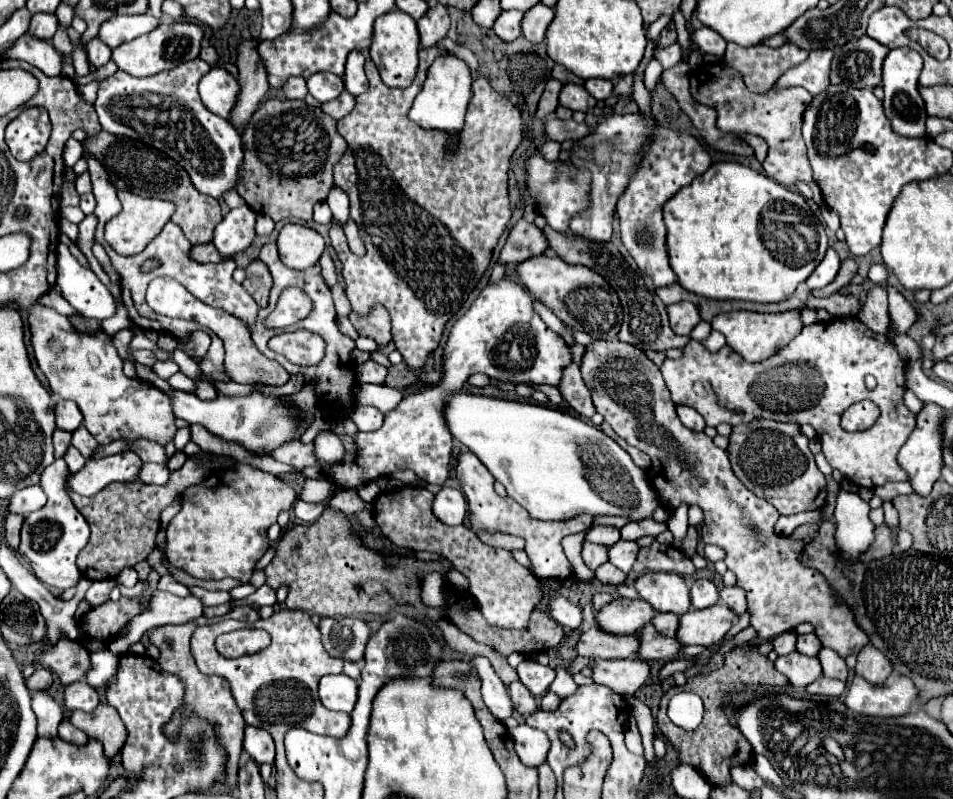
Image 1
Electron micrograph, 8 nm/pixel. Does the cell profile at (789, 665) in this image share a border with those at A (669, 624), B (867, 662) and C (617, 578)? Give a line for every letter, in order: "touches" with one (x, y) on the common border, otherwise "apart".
A: apart
B: apart
C: apart

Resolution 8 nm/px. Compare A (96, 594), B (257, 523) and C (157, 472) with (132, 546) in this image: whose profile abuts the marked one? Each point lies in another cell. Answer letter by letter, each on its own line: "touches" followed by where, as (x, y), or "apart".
A: touches (103, 579)
B: touches (191, 485)
C: touches (157, 484)

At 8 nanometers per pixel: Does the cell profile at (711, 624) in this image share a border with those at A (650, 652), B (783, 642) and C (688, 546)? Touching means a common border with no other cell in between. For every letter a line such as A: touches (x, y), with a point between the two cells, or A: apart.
A: touches (678, 641)
B: apart
C: apart

